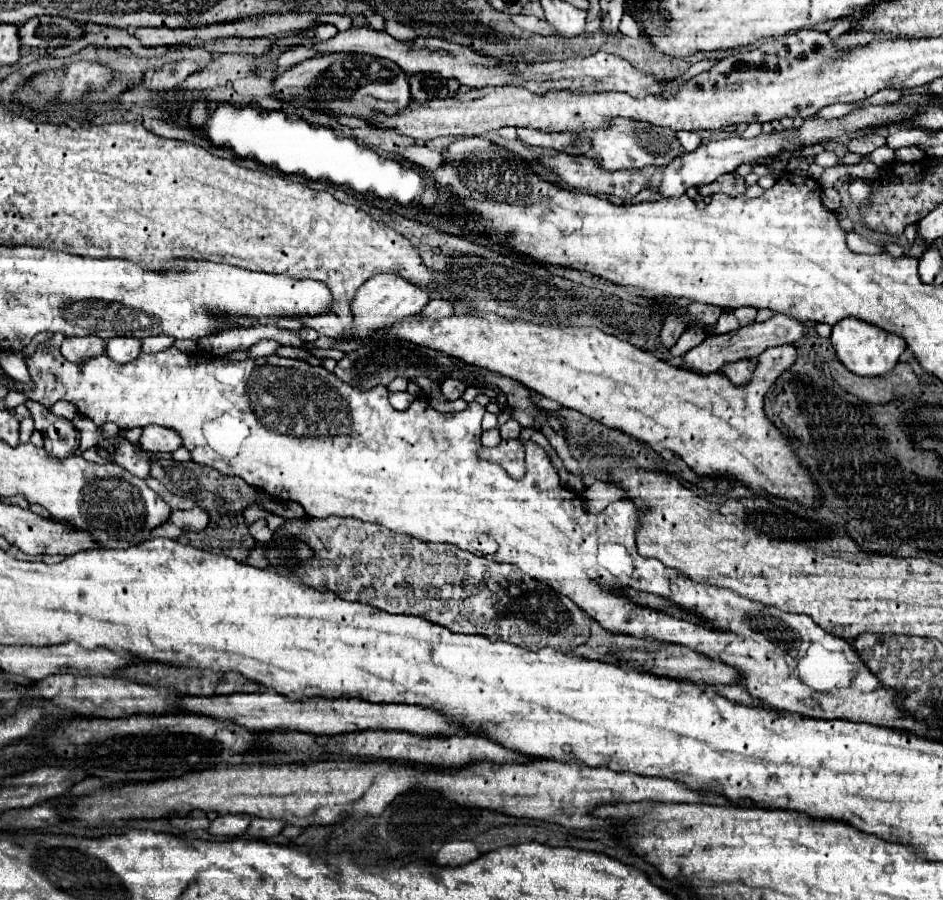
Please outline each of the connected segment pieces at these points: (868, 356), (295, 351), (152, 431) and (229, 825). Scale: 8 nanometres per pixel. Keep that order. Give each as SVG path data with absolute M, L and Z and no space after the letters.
M845 318L833 326L831 344L835 348L837 358L845 364L847 370L859 376L883 376L887 374L899 360L905 350L905 340L897 334L889 334L873 324L861 322L859 318Z
M281 346L277 351L277 355L281 357L294 358L294 359L305 359L312 354L306 349L295 348L292 346Z
M145 426L139 440L139 448L145 452L173 452L179 446L179 436L163 426Z
M225 814L225 816L217 816L211 826L209 826L209 834L211 836L239 836L247 830L249 826L249 818L239 816L239 814Z

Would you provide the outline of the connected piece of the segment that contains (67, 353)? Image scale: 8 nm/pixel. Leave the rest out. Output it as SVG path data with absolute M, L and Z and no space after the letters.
M97 336L65 338L60 351L64 358L71 362L81 362L83 358L91 358L95 354L103 354L107 348L107 342Z

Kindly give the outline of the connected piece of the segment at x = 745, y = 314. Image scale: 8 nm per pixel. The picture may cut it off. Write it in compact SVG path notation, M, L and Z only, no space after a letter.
M737 308L735 310L735 318L739 320L741 326L749 326L755 322L755 316L757 316L757 310L755 308Z

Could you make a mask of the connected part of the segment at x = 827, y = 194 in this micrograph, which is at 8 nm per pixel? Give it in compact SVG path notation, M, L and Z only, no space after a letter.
M827 188L827 190L823 190L821 200L823 200L823 206L825 206L827 210L833 210L833 212L841 206L841 198L839 198L839 192L837 192L835 188Z

